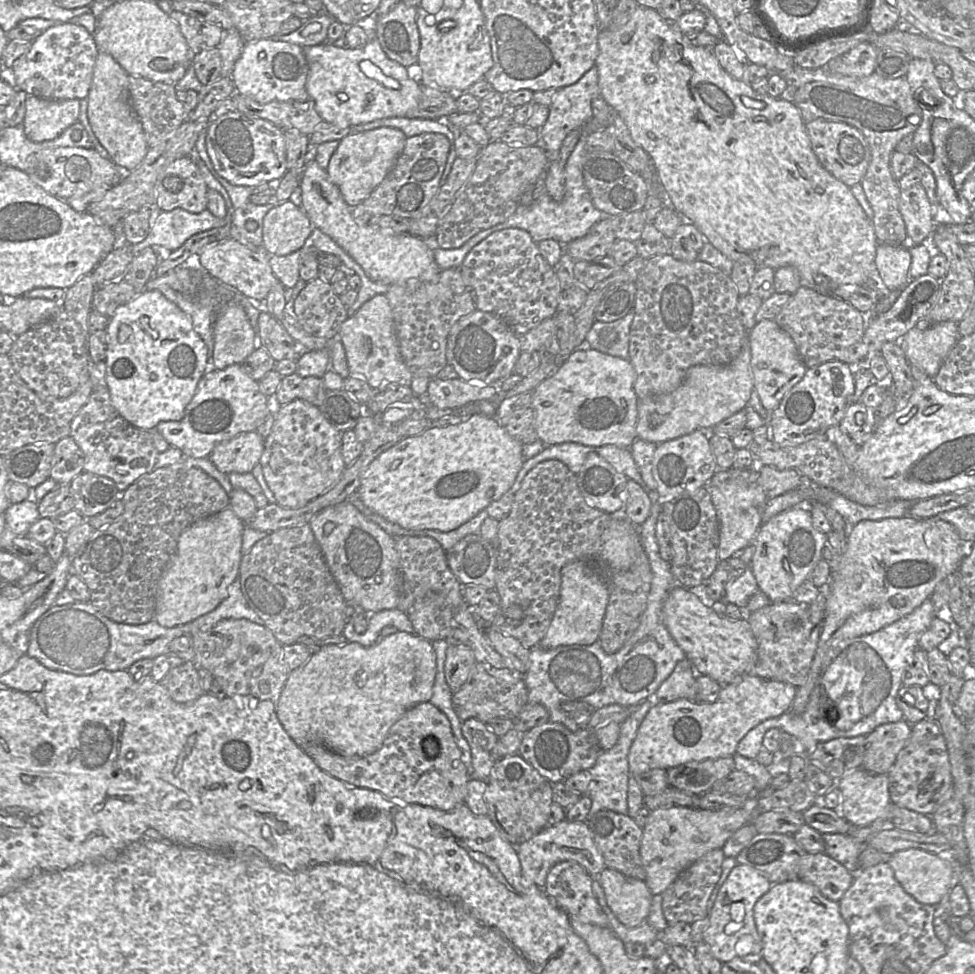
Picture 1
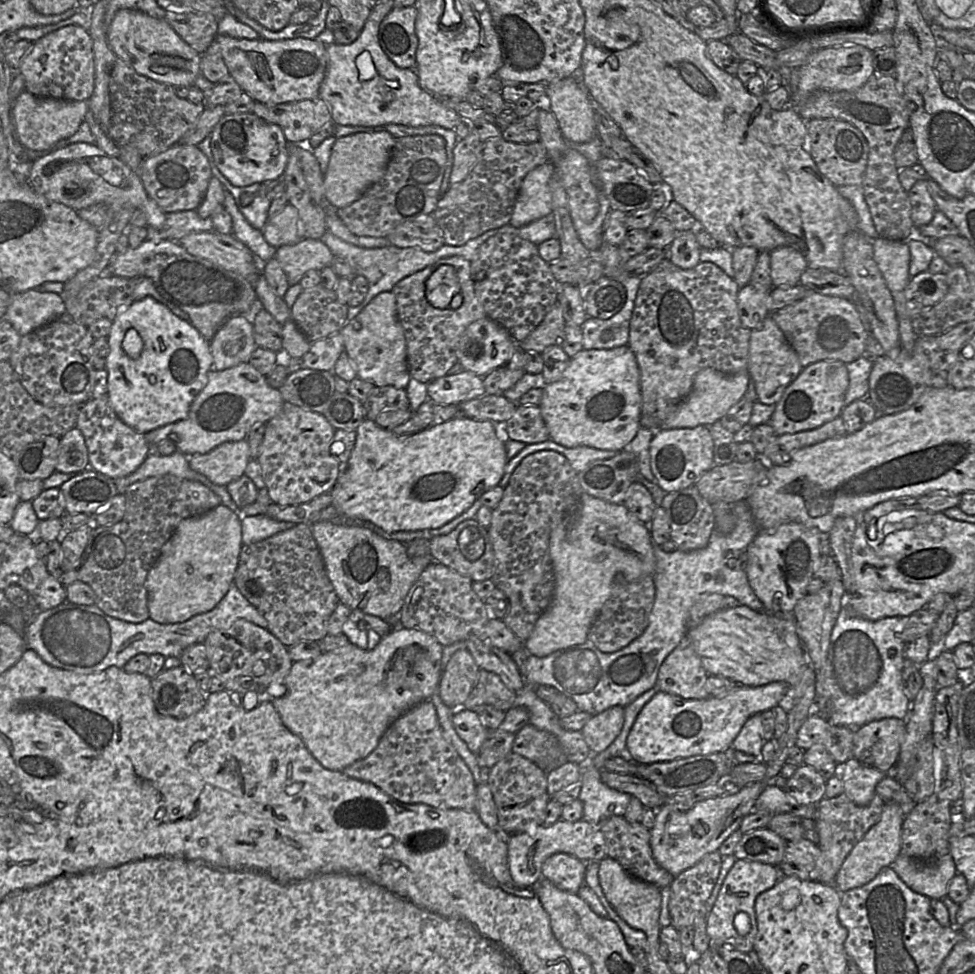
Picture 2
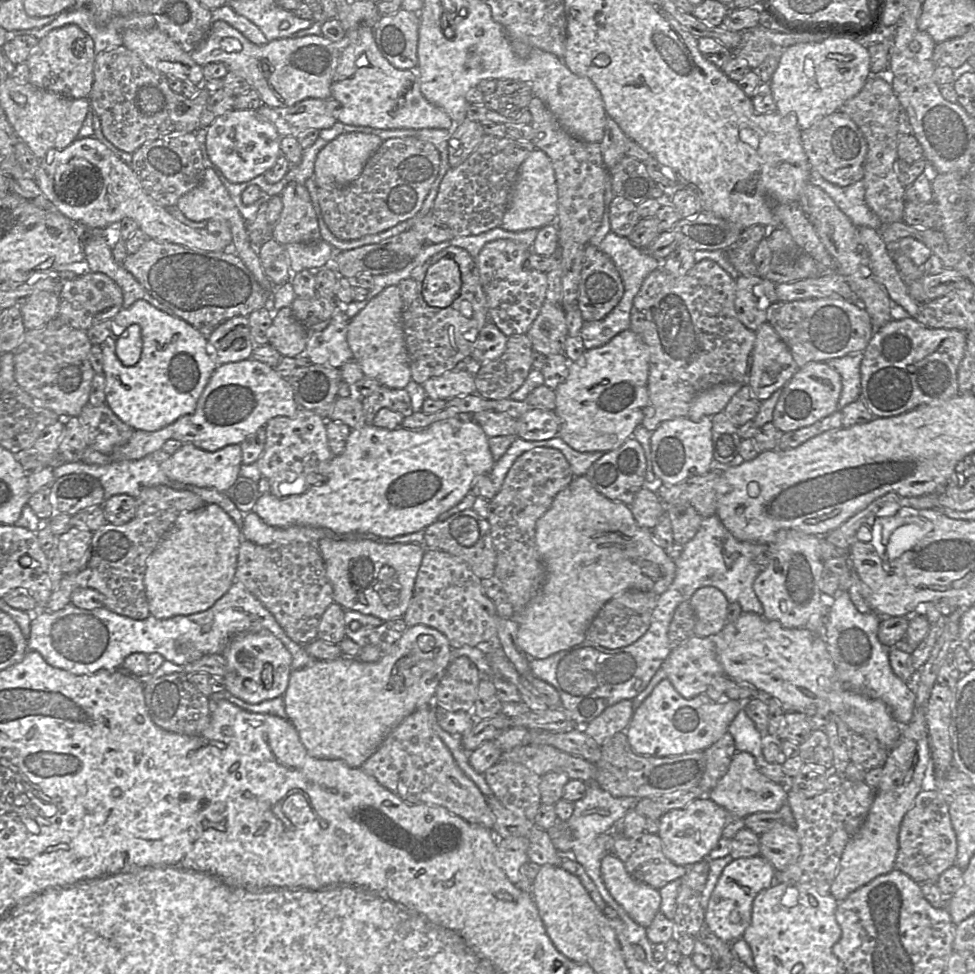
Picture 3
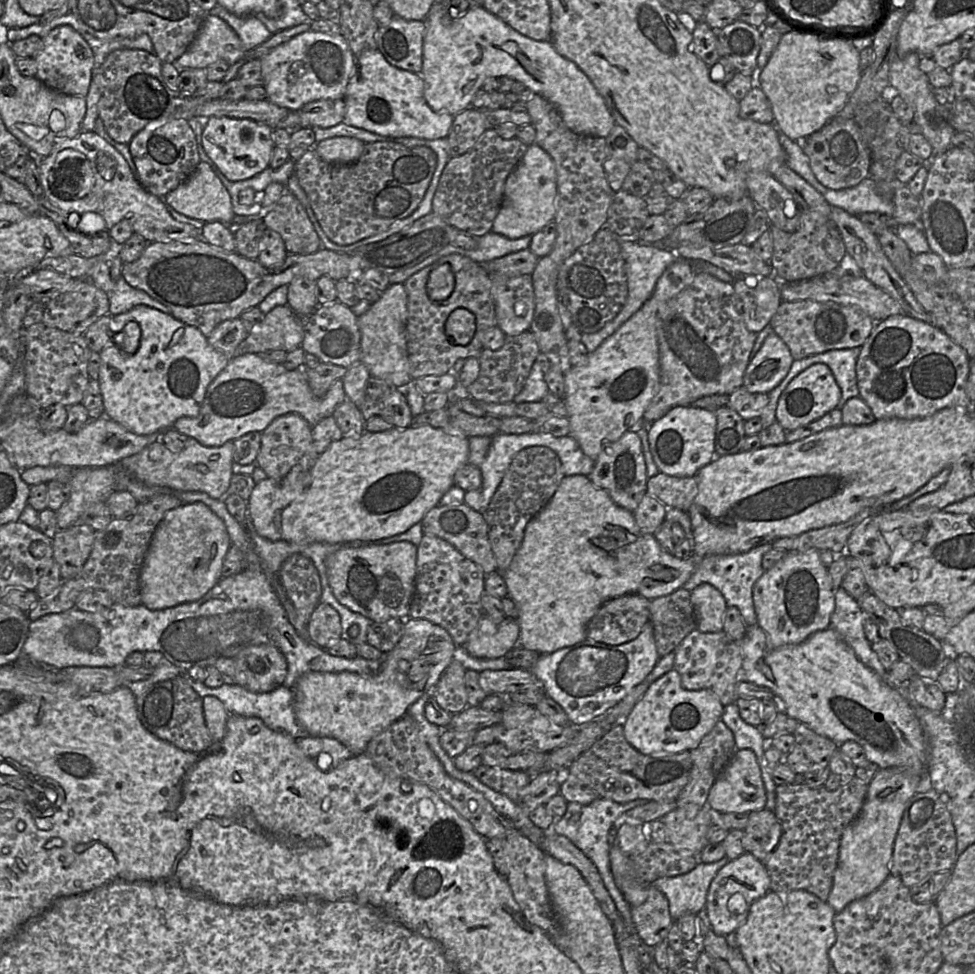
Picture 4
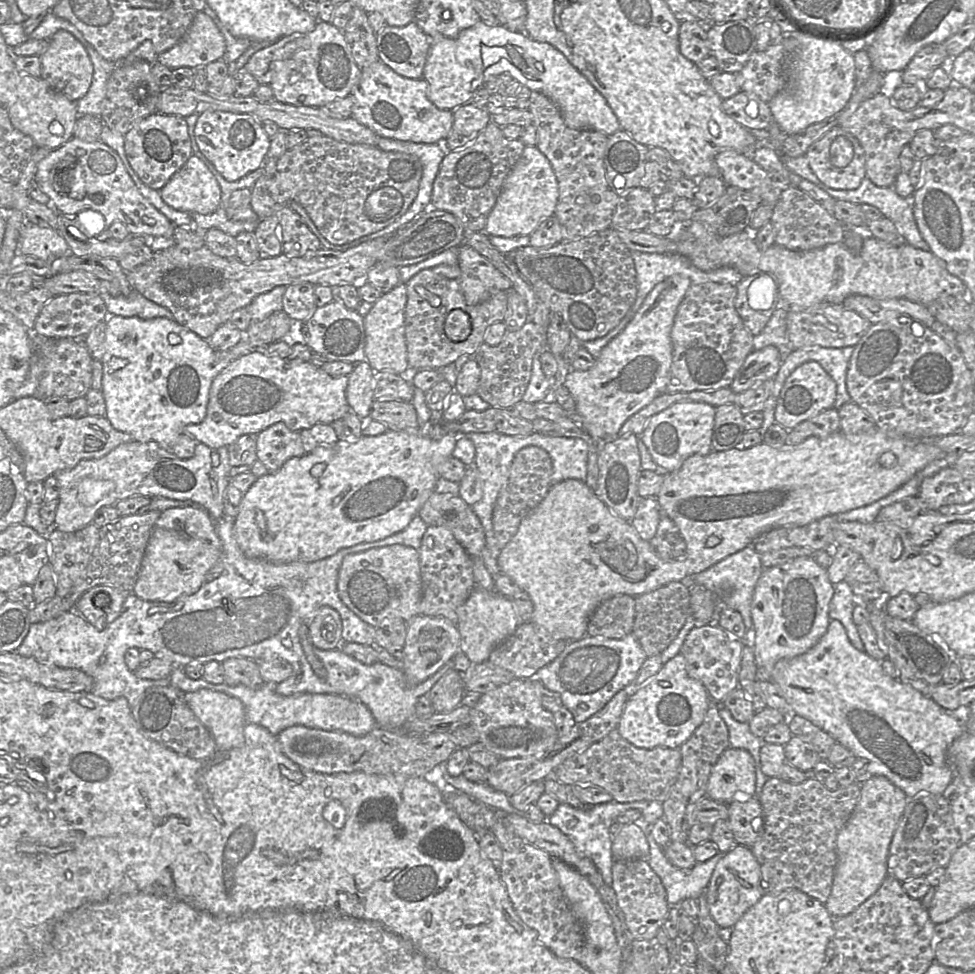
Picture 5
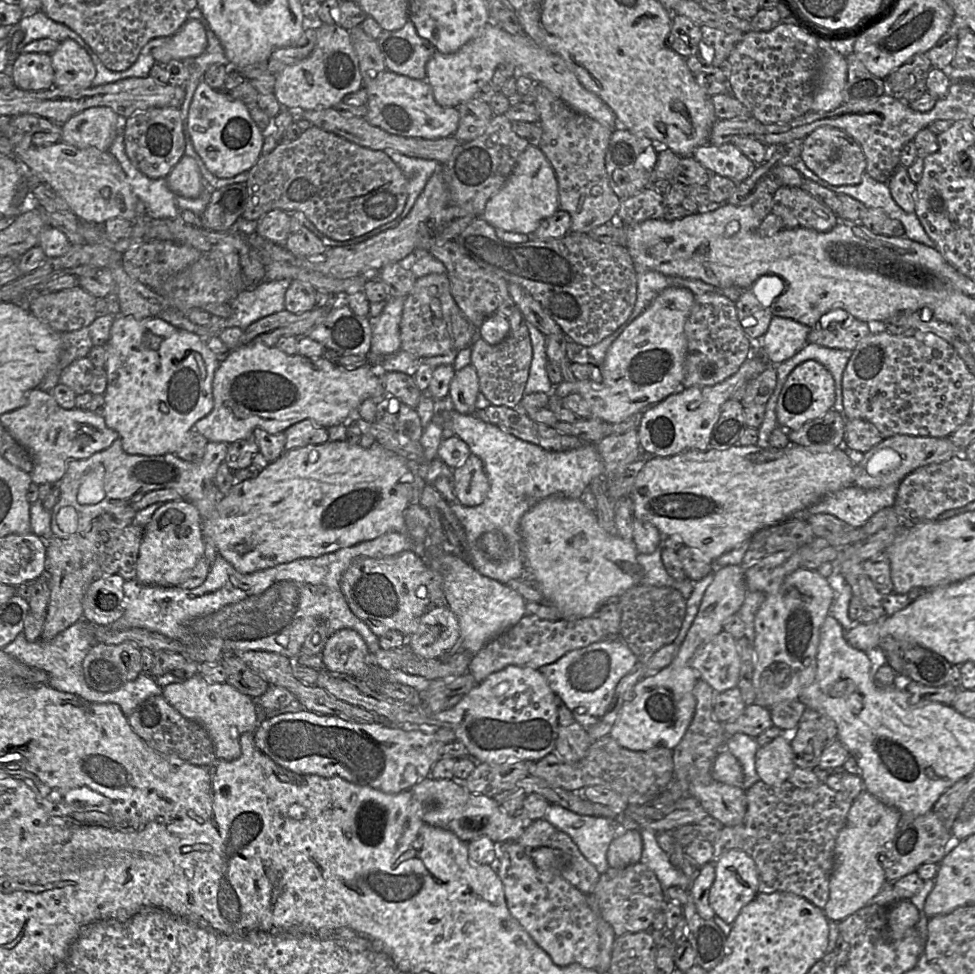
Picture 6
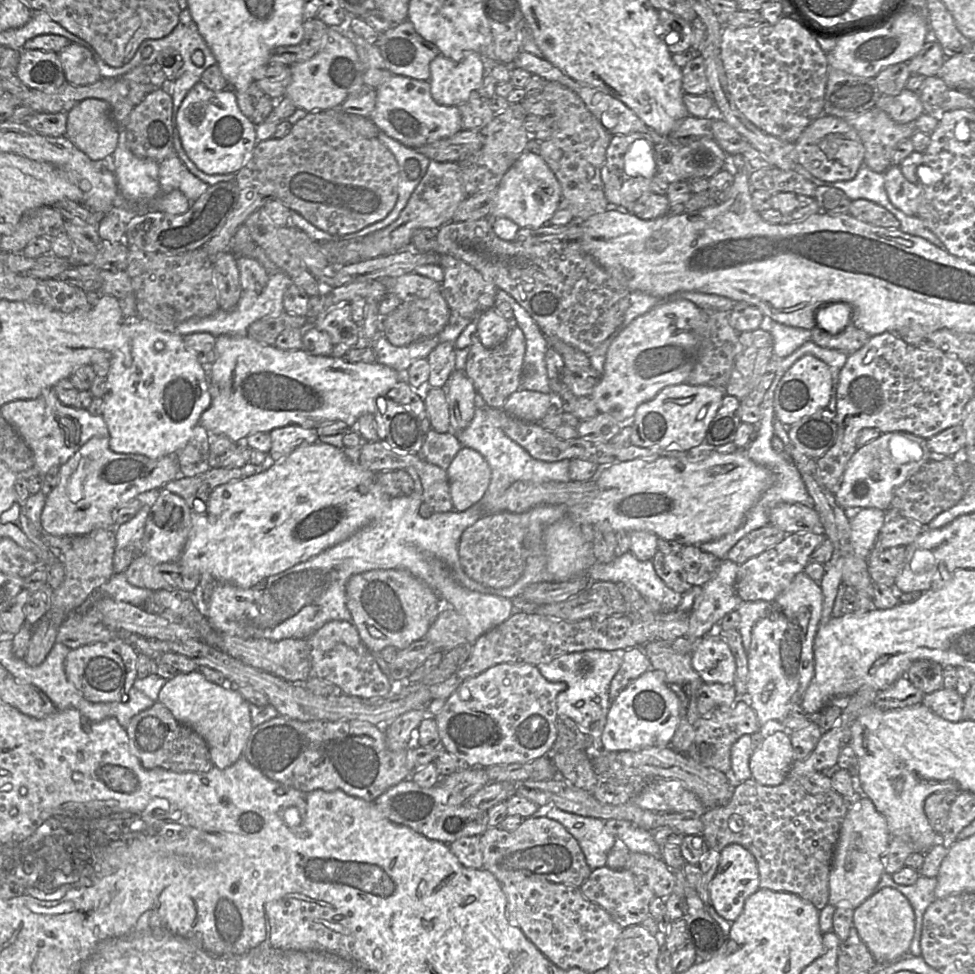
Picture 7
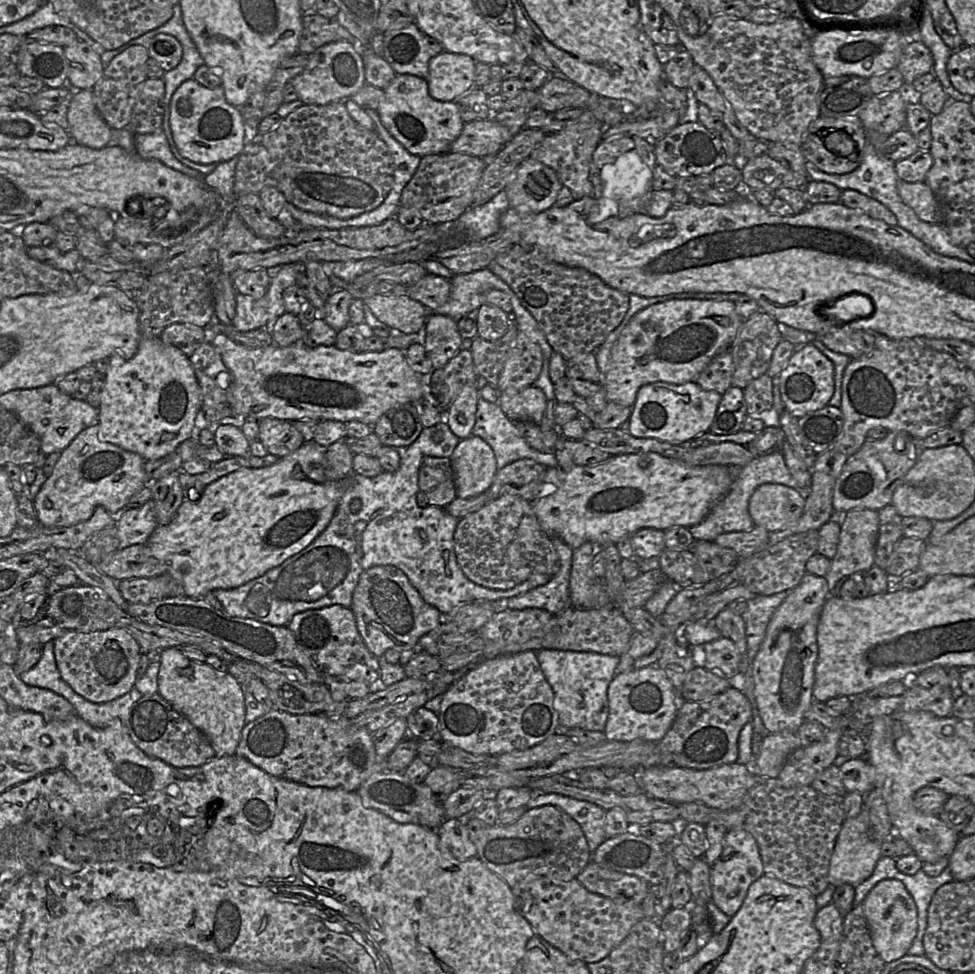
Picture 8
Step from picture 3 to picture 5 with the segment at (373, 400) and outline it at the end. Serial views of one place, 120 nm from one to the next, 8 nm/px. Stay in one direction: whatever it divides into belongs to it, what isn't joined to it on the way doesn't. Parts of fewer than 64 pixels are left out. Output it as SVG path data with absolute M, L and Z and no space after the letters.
M374 400L369 420L381 422L392 431L419 432L421 429L411 402Z

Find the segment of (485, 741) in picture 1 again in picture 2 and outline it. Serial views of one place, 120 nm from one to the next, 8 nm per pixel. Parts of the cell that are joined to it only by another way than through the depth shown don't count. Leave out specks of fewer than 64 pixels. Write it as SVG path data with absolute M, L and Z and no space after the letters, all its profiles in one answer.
M466 708L455 710L453 726L458 736L466 742L468 748L475 754L479 752L491 732L476 711Z

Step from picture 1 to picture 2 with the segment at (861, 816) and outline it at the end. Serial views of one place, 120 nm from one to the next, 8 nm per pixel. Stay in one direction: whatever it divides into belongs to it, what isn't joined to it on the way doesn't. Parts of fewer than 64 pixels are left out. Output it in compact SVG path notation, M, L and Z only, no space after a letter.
M851 758L846 763L837 765L834 775L842 780L843 793L851 801L858 806L866 806L876 794L876 785L886 773Z

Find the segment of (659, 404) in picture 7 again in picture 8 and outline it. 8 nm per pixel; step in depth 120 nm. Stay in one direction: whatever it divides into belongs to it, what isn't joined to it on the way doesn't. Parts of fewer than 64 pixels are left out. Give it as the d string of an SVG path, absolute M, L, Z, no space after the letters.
M695 381L684 384L666 382L646 384L637 393L625 429L637 438L655 438L679 444L710 431L721 399L721 394L704 390Z

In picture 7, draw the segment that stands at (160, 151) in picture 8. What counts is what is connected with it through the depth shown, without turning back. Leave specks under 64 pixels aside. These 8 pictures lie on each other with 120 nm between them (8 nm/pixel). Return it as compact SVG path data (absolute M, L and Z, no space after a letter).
M176 152L170 153L164 160L158 163L159 184L163 194L175 189L180 190L190 201L195 201L209 187L191 173Z

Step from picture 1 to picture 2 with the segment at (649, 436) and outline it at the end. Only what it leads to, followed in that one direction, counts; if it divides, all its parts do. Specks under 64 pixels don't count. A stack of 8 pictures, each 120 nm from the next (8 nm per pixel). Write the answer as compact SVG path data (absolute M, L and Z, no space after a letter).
M704 368L694 377L690 394L675 408L662 424L662 429L694 428L711 426L745 396L750 381L748 370L735 374L722 373L714 368Z

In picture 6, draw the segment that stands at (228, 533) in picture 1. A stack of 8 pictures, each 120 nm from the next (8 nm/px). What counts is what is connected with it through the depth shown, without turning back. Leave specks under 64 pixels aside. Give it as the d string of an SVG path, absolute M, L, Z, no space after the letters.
M186 500L162 504L144 527L137 560L136 580L145 585L177 587L180 577L203 558L205 543L198 509Z

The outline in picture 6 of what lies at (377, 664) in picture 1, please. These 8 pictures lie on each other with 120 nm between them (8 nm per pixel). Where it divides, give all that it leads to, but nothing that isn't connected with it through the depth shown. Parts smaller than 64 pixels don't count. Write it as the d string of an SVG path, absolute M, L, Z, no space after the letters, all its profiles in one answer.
M448 607L431 608L420 619L416 631L407 637L412 652L424 659L441 658L461 648L461 629Z

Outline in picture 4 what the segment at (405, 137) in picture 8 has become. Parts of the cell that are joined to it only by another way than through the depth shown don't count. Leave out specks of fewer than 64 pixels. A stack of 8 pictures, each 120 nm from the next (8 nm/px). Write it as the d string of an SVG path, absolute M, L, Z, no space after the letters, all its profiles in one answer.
M378 49L365 50L355 57L344 101L344 123L381 136L435 140L447 138L453 124L452 115L435 112L427 104L420 74L391 65Z

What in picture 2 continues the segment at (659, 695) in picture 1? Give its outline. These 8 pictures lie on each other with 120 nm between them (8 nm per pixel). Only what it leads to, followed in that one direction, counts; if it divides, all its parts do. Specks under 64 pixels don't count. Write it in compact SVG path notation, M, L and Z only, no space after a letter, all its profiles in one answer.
M683 639L661 664L656 685L659 691L684 699L709 697L706 690L708 673L687 639Z

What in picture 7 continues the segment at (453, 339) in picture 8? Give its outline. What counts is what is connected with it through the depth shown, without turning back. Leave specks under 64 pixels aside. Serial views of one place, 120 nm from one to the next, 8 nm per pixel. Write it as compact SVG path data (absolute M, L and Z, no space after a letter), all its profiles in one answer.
M439 343L428 355L430 374L428 385L431 388L444 388L455 368L455 344Z

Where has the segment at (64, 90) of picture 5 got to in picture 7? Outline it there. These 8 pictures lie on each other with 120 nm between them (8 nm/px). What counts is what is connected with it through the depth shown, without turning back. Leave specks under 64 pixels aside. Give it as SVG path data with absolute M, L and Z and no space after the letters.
M71 43L58 55L67 83L84 86L93 84L102 78L95 59L86 47Z

